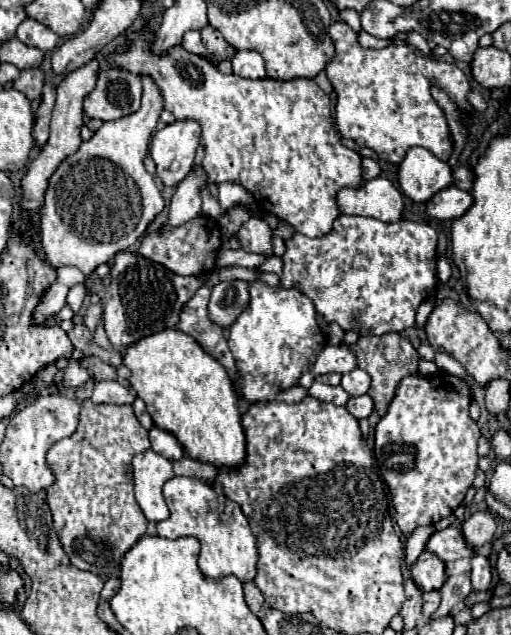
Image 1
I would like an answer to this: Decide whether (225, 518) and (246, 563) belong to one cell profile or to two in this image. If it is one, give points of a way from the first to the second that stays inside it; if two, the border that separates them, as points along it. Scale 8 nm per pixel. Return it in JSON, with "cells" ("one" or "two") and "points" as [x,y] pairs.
{"cells":"one","points":[[228,552]]}

